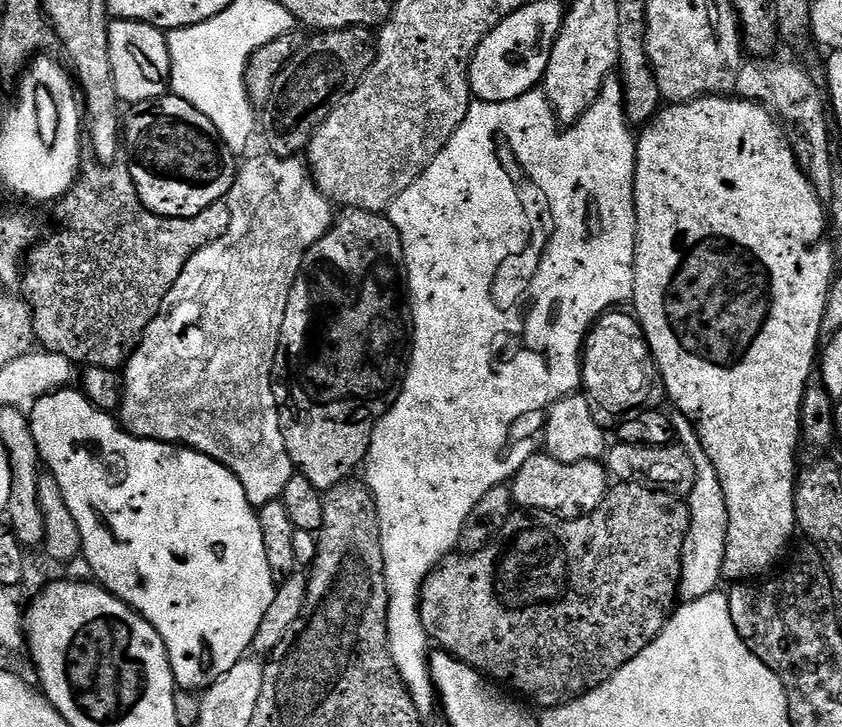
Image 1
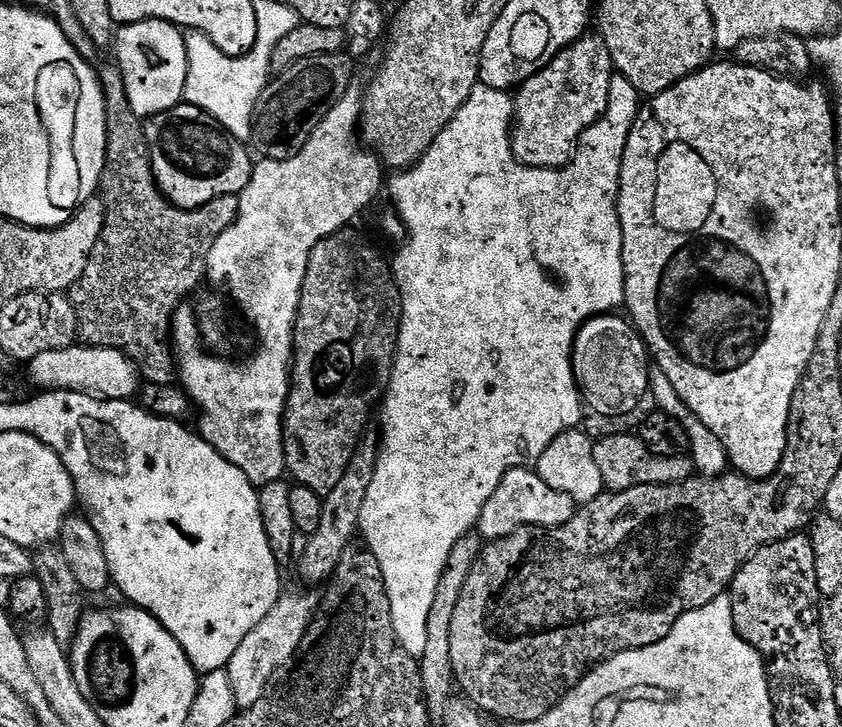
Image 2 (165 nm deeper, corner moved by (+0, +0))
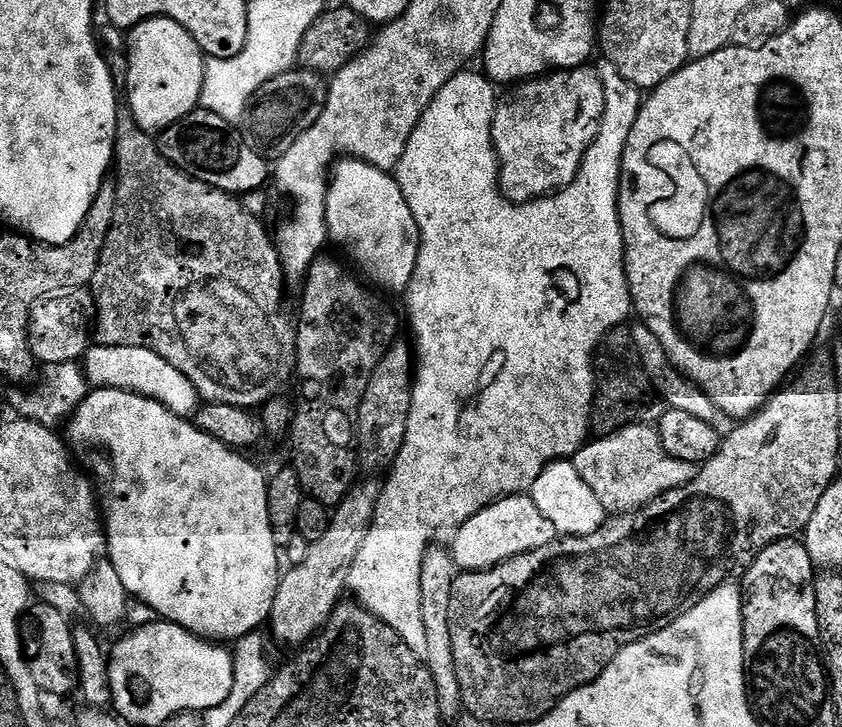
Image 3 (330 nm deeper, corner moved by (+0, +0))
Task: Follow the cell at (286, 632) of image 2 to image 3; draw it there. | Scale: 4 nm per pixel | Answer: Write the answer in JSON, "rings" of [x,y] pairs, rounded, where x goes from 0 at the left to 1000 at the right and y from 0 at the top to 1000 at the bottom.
{"rings":[[[432,659],[419,666],[413,682],[399,695],[392,729],[387,729],[378,746],[367,748],[359,776],[343,780],[334,791],[321,849],[323,875],[330,884],[365,886],[390,857],[395,839],[405,829],[407,820],[404,818],[413,809],[413,785],[418,783],[420,768],[425,768],[425,757],[430,757],[430,746],[435,746],[454,670],[450,659]]]}

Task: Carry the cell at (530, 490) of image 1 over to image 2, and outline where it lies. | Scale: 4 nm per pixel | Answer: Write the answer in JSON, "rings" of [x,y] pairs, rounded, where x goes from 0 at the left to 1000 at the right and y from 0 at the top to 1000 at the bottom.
{"rings":[[[612,644],[600,652],[596,663],[591,663],[591,674],[587,674],[577,696],[572,696],[568,732],[576,744],[583,746],[610,735],[610,729],[616,726],[665,726],[681,715],[685,703],[685,691],[677,685],[677,680],[648,669],[632,644]]]}

